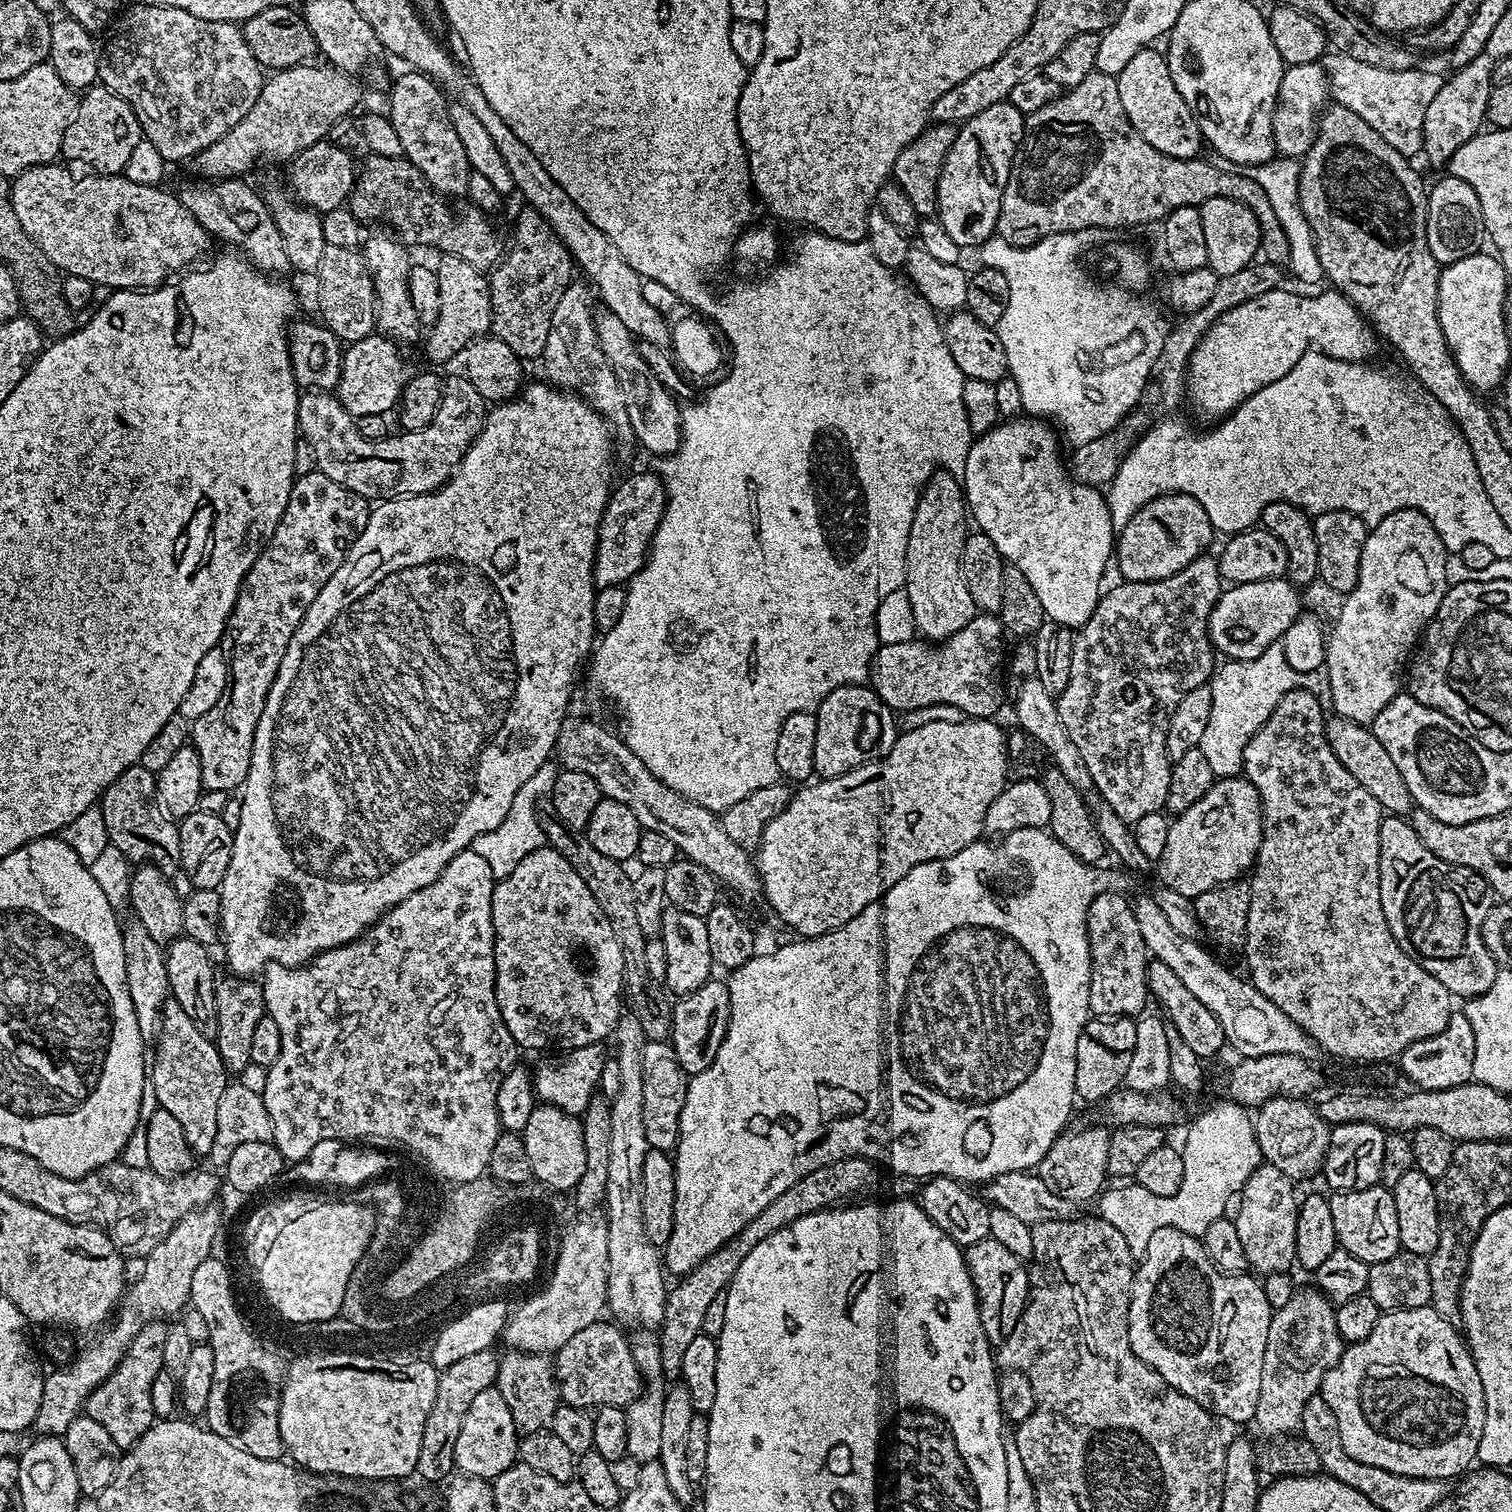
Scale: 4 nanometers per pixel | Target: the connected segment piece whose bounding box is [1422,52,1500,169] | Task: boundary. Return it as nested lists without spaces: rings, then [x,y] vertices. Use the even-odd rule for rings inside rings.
[[[1483,52],[1468,65],[1455,69],[1451,73],[1453,76],[1449,75],[1445,79],[1441,90],[1434,97],[1434,102],[1430,103],[1425,116],[1422,156],[1434,167],[1443,169],[1454,150],[1466,146],[1466,142],[1470,142],[1470,138],[1474,138],[1485,127],[1487,103],[1494,85],[1492,67],[1496,62],[1496,54],[1500,52]]]

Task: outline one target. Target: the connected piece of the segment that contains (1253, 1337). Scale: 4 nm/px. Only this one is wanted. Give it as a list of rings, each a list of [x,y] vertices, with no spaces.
[[[1163,1228],[1162,1230],[1154,1230],[1154,1235],[1150,1237],[1148,1243],[1148,1250],[1136,1268],[1136,1277],[1132,1279],[1128,1337],[1134,1354],[1138,1354],[1138,1358],[1142,1358],[1142,1362],[1146,1362],[1146,1366],[1154,1369],[1167,1384],[1174,1386],[1174,1390],[1186,1394],[1186,1398],[1194,1398],[1194,1402],[1198,1402],[1198,1406],[1202,1406],[1221,1421],[1233,1420],[1236,1424],[1244,1424],[1247,1420],[1249,1423],[1255,1421],[1256,1418],[1258,1389],[1262,1386],[1262,1354],[1266,1354],[1266,1330],[1270,1330],[1273,1311],[1270,1302],[1266,1302],[1263,1283],[1255,1275],[1229,1276],[1226,1272],[1218,1271],[1210,1258],[1210,1254],[1206,1254],[1203,1239],[1186,1234],[1180,1228]]]

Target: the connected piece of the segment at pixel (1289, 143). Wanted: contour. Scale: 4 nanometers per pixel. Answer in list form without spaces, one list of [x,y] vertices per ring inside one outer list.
[[[1319,63],[1289,64],[1282,74],[1282,86],[1278,86],[1272,133],[1277,153],[1281,157],[1303,158],[1316,137],[1321,112],[1329,103],[1328,78]]]

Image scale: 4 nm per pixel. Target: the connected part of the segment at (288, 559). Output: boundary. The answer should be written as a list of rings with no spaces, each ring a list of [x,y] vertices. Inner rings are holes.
[[[318,470],[311,471],[293,479],[286,510],[274,534],[260,549],[254,566],[250,566],[245,574],[240,593],[236,596],[236,604],[232,607],[224,636],[218,645],[228,663],[228,689],[212,709],[206,710],[202,718],[190,724],[190,744],[196,749],[198,762],[202,762],[202,786],[208,794],[232,792],[235,788],[237,791],[243,785],[250,770],[256,727],[262,718],[266,698],[272,694],[274,678],[280,674],[282,658],[288,655],[290,636],[298,629],[299,620],[306,614],[306,610],[320,598],[322,586],[326,586],[328,579],[336,575],[344,555],[350,551],[350,542],[358,538],[368,521],[369,501],[354,494],[354,490],[346,490],[346,486],[338,486],[334,478],[326,478],[326,474]]]

